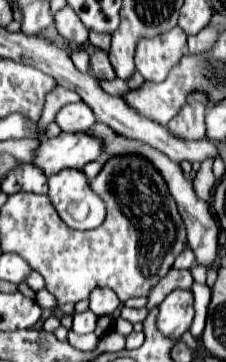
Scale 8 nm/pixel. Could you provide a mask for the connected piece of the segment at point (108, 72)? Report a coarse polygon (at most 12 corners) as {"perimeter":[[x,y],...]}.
{"perimeter":[[104,51],[90,55],[90,67],[96,79],[112,81],[114,69]]}

